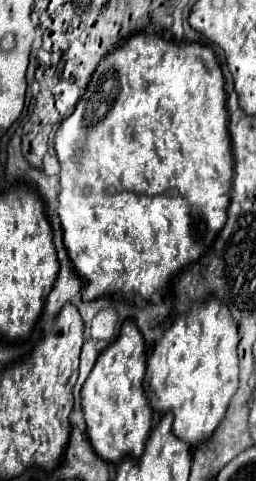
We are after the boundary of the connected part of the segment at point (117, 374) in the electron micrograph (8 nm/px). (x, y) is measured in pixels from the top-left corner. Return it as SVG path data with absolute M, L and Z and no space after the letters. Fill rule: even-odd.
M133 319L123 321L117 339L97 357L97 363L81 391L81 405L85 411L87 437L95 453L107 463L119 463L125 455L141 455L145 439L151 431L153 409L149 407L143 379L145 379L147 345Z

